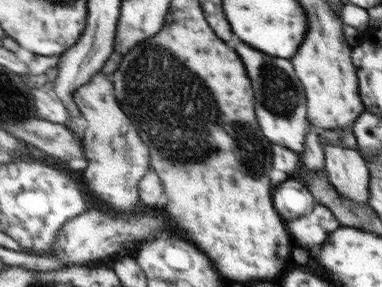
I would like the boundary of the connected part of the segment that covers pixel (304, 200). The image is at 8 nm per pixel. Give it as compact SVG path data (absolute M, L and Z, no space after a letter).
M291 178L276 186L274 200L275 207L289 220L310 214L316 204L307 186Z

